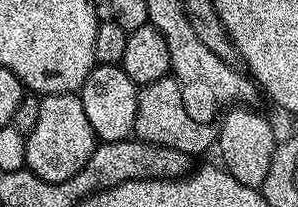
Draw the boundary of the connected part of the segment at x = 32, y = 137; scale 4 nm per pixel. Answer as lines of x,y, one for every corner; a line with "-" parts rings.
56,93
40,98
40,113
32,133
26,136
26,166
36,177
44,181
59,183
68,181
92,157
96,140
92,125
88,125
88,116
77,94

